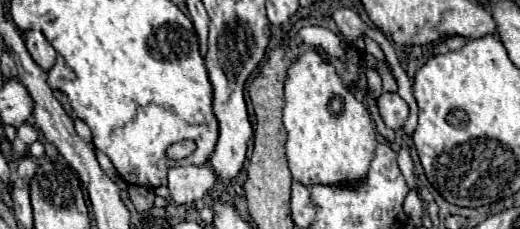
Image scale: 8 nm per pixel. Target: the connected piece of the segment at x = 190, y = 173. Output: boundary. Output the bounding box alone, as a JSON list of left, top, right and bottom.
[168,164,216,204]

